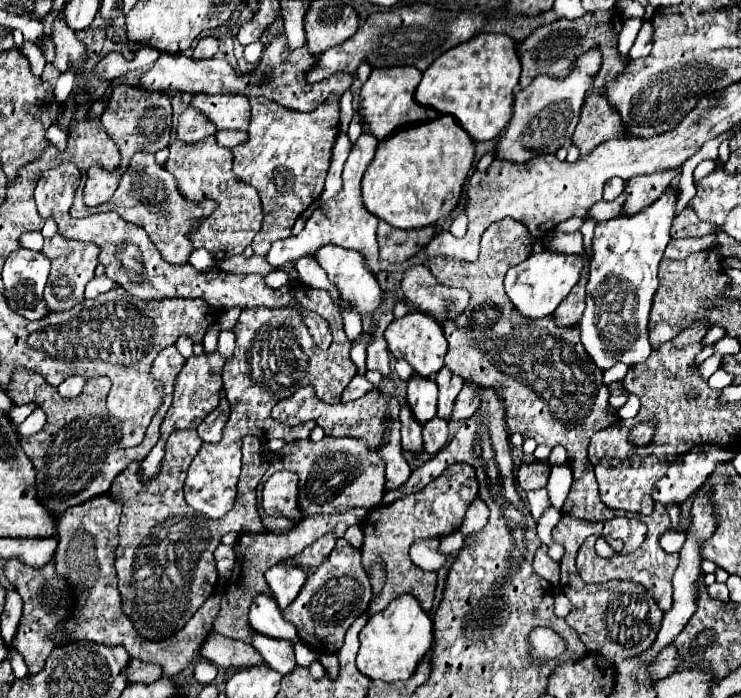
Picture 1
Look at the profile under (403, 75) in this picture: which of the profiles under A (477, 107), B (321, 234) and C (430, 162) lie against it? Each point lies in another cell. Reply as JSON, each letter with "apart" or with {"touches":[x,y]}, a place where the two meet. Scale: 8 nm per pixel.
{"A":{"touches":[418,102]},"B":{"touches":[372,135]},"C":{"touches":[408,126]}}

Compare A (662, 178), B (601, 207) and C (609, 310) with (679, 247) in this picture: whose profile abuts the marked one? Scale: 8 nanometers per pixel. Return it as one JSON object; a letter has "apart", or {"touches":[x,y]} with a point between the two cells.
{"A":"apart","B":"apart","C":{"touches":[665,248]}}

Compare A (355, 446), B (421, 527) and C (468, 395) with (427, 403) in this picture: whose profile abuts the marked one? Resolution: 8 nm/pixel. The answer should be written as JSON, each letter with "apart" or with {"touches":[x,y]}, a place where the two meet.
{"A":"apart","B":"apart","C":"apart"}

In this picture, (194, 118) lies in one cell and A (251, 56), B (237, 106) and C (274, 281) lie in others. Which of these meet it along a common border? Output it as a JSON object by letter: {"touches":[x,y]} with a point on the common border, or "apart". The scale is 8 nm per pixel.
{"A":"apart","B":{"touches":[205,115]},"C":"apart"}

